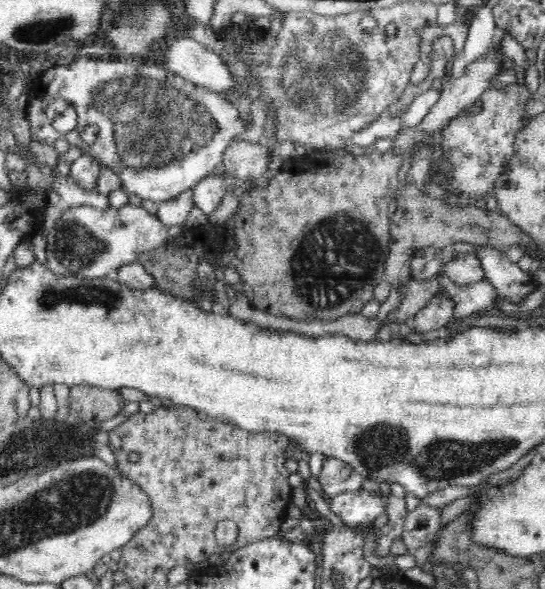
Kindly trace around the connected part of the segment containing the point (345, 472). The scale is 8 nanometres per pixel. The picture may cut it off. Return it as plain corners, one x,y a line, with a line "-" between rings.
323,457
322,470
319,472
317,480
325,493
333,498
345,492
361,490
364,480
357,469
341,459
333,457

